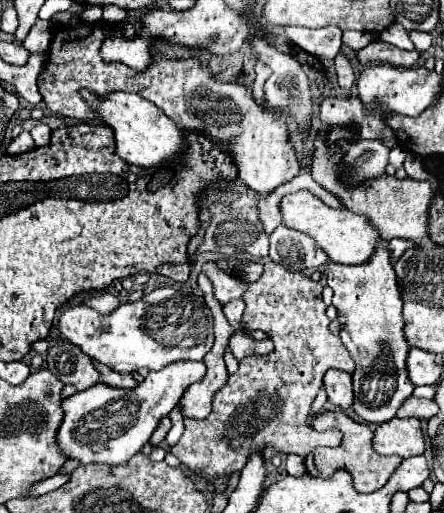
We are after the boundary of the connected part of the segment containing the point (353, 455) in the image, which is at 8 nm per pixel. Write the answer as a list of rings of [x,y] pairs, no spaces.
[[[342,410],[320,412],[320,414],[312,416],[310,426],[316,432],[326,432],[330,428],[336,428],[336,430],[340,430],[344,434],[344,440],[342,440],[342,444],[338,448],[316,448],[314,452],[310,452],[304,458],[304,464],[306,464],[306,470],[308,470],[310,476],[328,478],[330,474],[334,474],[334,470],[344,468],[344,470],[348,470],[354,476],[356,490],[360,490],[360,492],[374,492],[374,490],[380,490],[388,482],[388,478],[394,474],[394,470],[402,462],[400,456],[382,456],[382,454],[374,452],[374,448],[372,448],[374,430],[370,426],[366,426],[366,424],[360,424],[360,422],[352,420]]]

